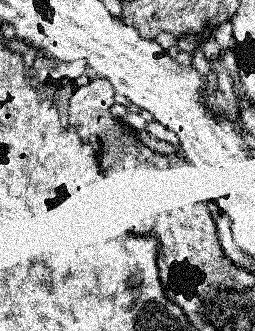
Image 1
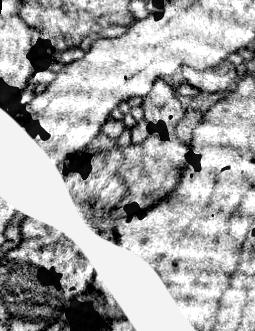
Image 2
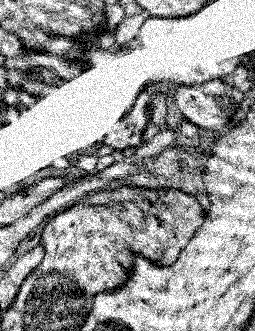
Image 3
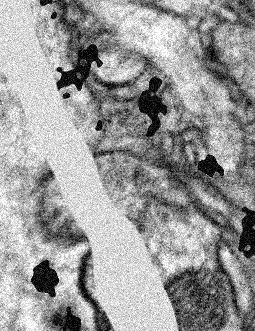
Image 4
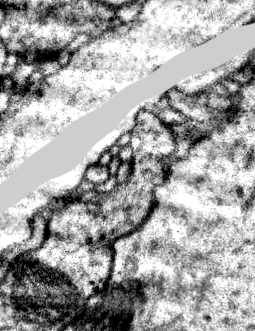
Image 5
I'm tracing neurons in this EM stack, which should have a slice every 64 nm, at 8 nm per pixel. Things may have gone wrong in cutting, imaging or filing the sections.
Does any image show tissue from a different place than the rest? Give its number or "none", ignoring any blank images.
none

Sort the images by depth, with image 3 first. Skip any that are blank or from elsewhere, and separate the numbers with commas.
3, 4, 2, 5, 1

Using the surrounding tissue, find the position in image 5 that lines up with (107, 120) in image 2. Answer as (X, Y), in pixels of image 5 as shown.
(91, 164)

